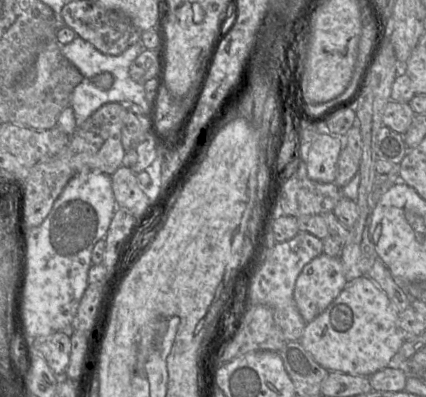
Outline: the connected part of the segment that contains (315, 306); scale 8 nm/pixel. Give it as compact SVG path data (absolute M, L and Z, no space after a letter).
M322 253L304 266L293 297L306 323L322 314L347 285L339 257Z

